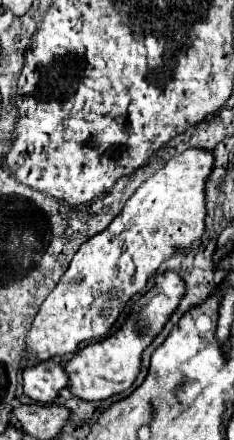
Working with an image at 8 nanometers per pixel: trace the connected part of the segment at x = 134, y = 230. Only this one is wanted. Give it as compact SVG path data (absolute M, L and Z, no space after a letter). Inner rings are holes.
M189 149L171 157L127 199L109 227L79 247L69 269L43 301L31 323L23 349L27 361L67 355L77 351L79 343L87 339L103 339L123 313L125 303L147 285L147 279L155 275L161 261L185 253L203 235L205 183L211 169L213 155L209 151Z

